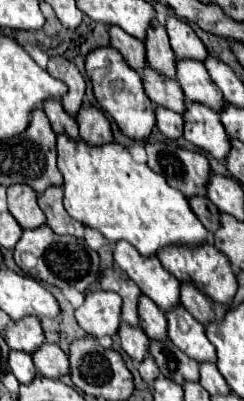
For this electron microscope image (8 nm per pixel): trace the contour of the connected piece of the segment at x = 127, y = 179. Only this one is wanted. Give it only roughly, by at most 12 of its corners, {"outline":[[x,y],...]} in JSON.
{"outline":[[57,134],[71,218],[141,256],[203,244],[187,198],[119,142]]}

